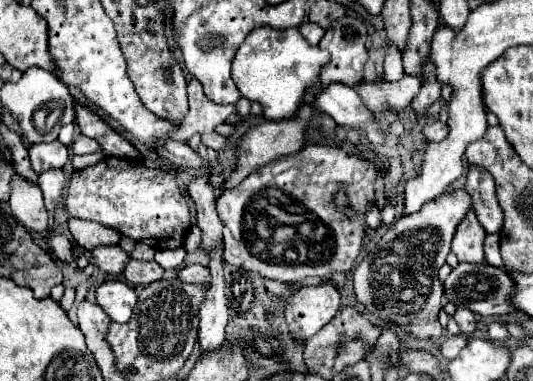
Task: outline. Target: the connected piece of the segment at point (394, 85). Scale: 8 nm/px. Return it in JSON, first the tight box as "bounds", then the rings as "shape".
{"bounds":[355,76,421,114],"shape":[[[403,76],[399,82],[361,82],[355,88],[373,114],[379,114],[381,110],[401,112],[405,106],[411,104],[411,100],[419,92],[421,76]]]}

